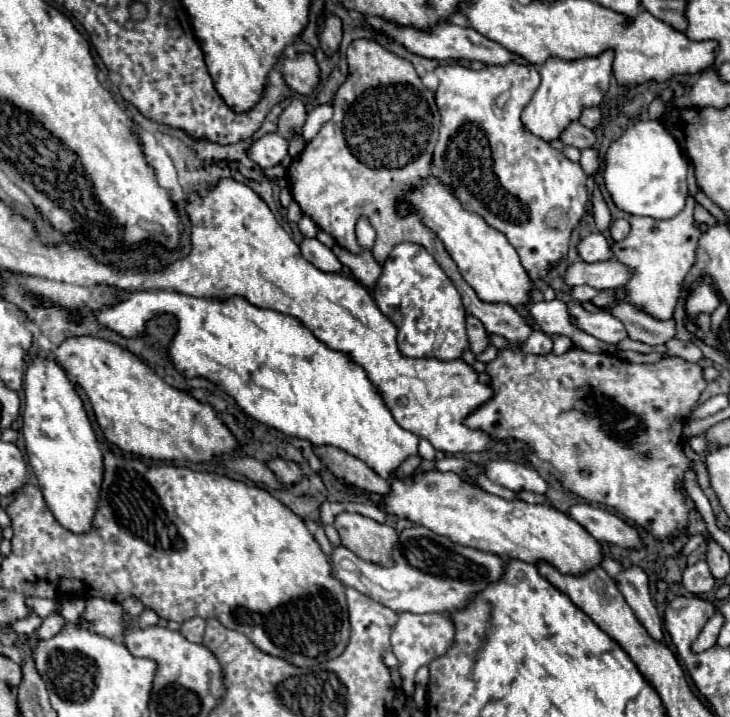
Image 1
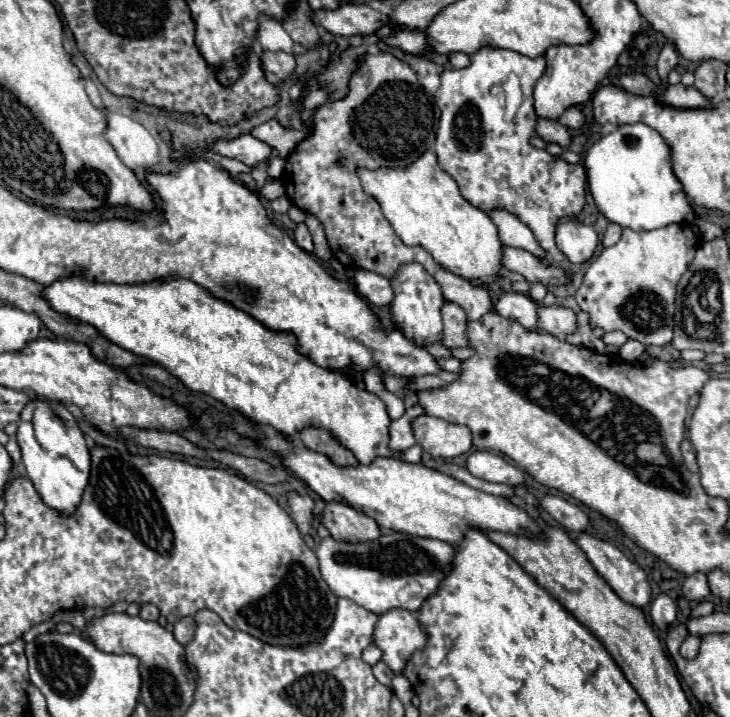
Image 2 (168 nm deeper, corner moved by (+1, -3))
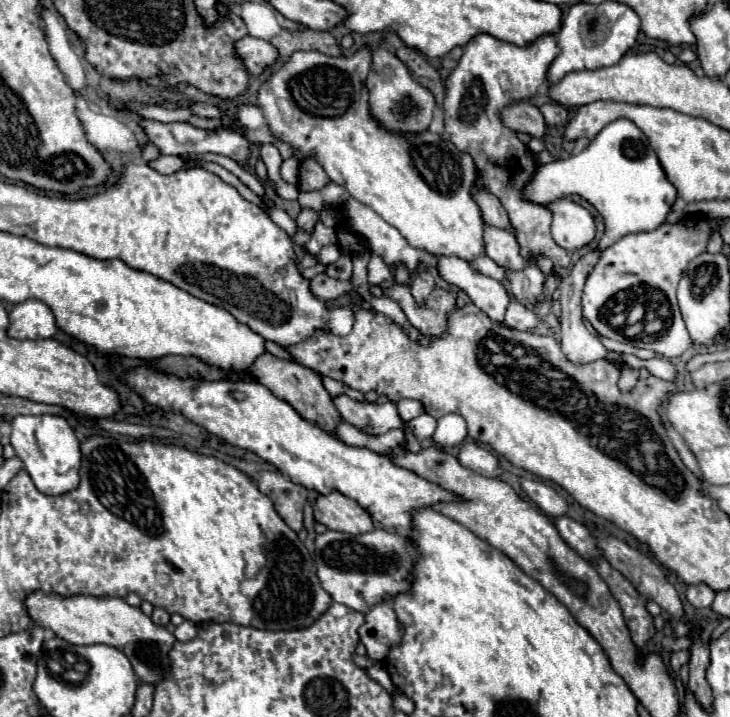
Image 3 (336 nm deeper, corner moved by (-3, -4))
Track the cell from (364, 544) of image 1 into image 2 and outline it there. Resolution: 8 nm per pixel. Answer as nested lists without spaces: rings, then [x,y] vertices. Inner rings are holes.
[[[326,502],[326,508],[322,512],[322,524],[336,540],[364,542],[376,540],[380,536],[376,520],[344,502]]]

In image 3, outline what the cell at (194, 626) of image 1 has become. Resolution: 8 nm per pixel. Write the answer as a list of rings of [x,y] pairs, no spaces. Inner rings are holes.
[[[182,621],[182,625],[176,627],[174,637],[178,641],[190,641],[190,639],[196,637],[196,633],[198,633],[198,625],[194,621]]]

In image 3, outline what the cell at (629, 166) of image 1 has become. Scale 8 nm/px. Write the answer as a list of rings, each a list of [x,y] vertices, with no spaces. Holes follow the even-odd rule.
[[[616,119],[614,123],[606,125],[590,141],[590,145],[584,151],[580,151],[578,155],[552,161],[548,165],[540,165],[536,171],[536,177],[532,177],[532,181],[528,183],[528,189],[526,189],[526,197],[530,201],[542,203],[542,205],[548,205],[548,203],[558,201],[558,199],[566,199],[570,195],[580,195],[582,199],[590,201],[596,207],[596,211],[604,217],[606,233],[600,239],[600,245],[598,245],[600,249],[610,247],[612,243],[616,243],[624,235],[646,233],[646,231],[658,229],[666,221],[666,217],[672,211],[672,205],[676,201],[676,189],[668,181],[668,177],[666,177],[654,149],[650,147],[646,135],[628,119]]]

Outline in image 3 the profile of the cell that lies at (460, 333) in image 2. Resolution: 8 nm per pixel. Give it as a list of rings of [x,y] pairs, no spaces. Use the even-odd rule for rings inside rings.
[[[394,285],[392,293],[386,295],[394,299],[402,307],[410,323],[428,337],[444,337],[448,331],[448,315],[458,309],[456,297],[450,291],[438,287],[432,291],[424,307],[414,303],[408,285]]]

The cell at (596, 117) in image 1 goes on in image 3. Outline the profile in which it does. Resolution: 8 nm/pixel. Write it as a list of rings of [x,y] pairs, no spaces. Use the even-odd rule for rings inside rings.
[[[546,103],[540,109],[542,109],[542,115],[544,115],[544,119],[546,119],[546,123],[550,127],[554,127],[554,125],[566,125],[568,123],[568,109],[564,105]]]

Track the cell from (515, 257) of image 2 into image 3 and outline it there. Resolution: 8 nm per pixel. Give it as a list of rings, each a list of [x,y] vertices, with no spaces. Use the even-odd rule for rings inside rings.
[[[486,225],[484,241],[486,241],[486,255],[494,259],[500,267],[508,271],[522,271],[526,267],[526,259],[520,253],[520,245],[516,237],[510,235],[508,231]]]

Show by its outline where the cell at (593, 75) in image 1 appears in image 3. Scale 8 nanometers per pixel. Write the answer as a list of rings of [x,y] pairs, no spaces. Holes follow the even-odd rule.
[[[578,1],[566,13],[560,33],[556,33],[560,55],[548,67],[546,73],[548,85],[560,83],[564,75],[572,71],[594,71],[614,65],[634,47],[638,33],[640,33],[640,17],[628,5],[616,1],[606,1],[600,5]]]

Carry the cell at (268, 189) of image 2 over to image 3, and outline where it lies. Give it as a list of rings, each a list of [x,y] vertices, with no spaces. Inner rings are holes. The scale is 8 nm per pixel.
[[[160,155],[156,161],[152,161],[150,165],[158,171],[158,173],[164,173],[164,175],[170,175],[170,173],[176,173],[184,167],[186,159],[178,157],[178,155]]]

